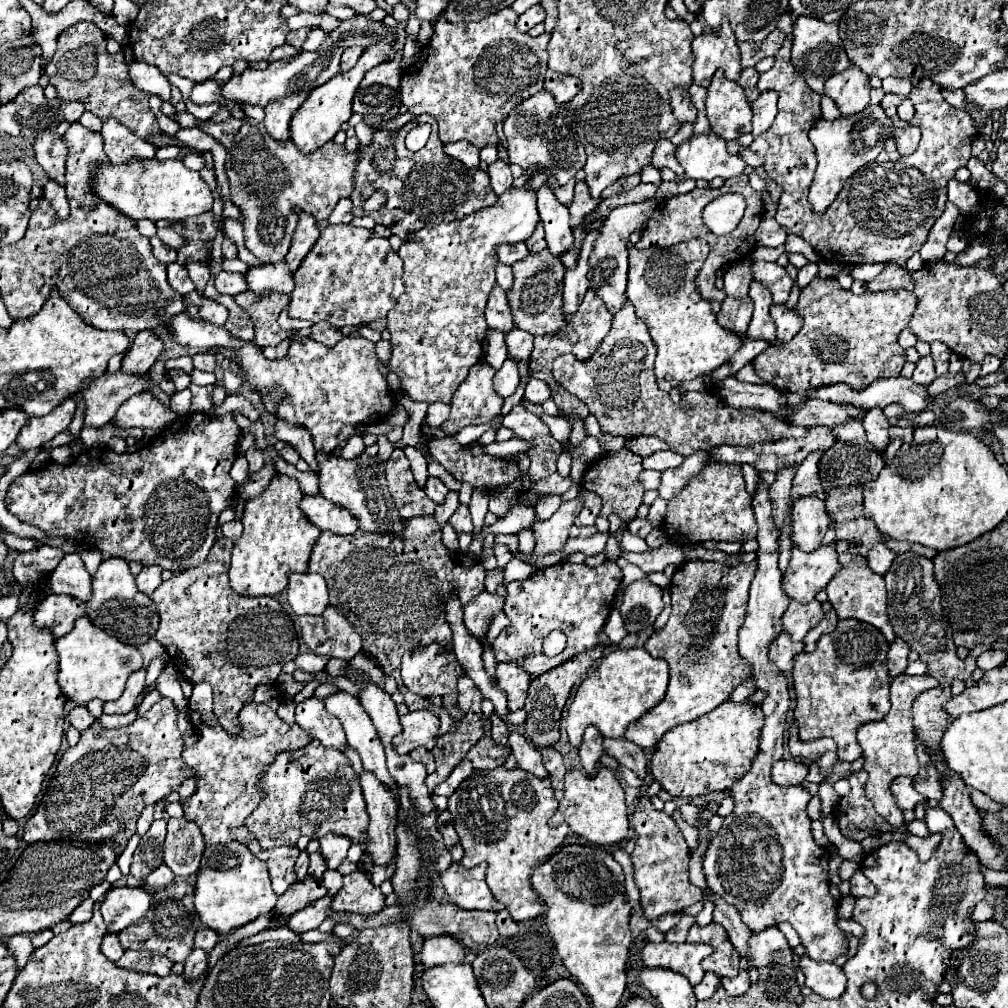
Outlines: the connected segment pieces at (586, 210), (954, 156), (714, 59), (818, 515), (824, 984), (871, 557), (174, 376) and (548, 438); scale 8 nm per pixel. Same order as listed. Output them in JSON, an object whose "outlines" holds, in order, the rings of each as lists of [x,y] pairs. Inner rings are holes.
{"outlines":[[[[584,180],[576,182],[574,200],[568,208],[570,208],[570,216],[572,216],[572,228],[578,228],[580,224],[584,224],[584,218],[596,208],[596,200],[592,200],[588,196],[588,186],[584,184]]],[[[788,36],[774,56],[774,66],[768,72],[762,72],[756,84],[760,92],[774,90],[778,94],[778,116],[766,132],[756,136],[748,148],[740,150],[740,158],[748,166],[762,166],[782,188],[774,218],[780,226],[788,228],[790,234],[798,234],[810,242],[822,260],[852,266],[864,262],[896,262],[904,266],[906,260],[926,242],[934,220],[944,212],[946,182],[954,176],[956,168],[964,166],[970,158],[972,142],[978,136],[970,112],[950,106],[942,98],[940,86],[932,84],[932,80],[920,80],[908,94],[916,108],[914,118],[910,122],[902,122],[898,118],[897,107],[905,97],[886,93],[881,106],[892,118],[894,126],[918,126],[922,130],[918,150],[912,156],[900,156],[896,140],[888,138],[878,158],[854,172],[828,210],[816,214],[806,200],[817,166],[815,149],[808,133],[822,116],[822,94],[814,92],[802,76],[796,76],[790,64],[790,46],[792,38]]],[[[722,20],[720,30],[702,32],[692,42],[694,60],[694,82],[700,86],[708,86],[708,80],[714,76],[718,68],[724,70],[728,80],[738,80],[740,68],[740,50],[736,44],[736,36],[728,24]]],[[[800,496],[792,504],[792,540],[804,552],[812,552],[822,544],[828,528],[824,502],[816,496]]],[[[808,956],[800,958],[800,970],[806,976],[806,986],[824,998],[838,998],[846,990],[846,976],[834,962],[816,962]]],[[[882,542],[874,544],[874,546],[868,550],[868,554],[866,554],[866,562],[868,562],[868,566],[870,566],[876,574],[884,574],[884,572],[890,568],[892,560],[894,560],[894,552],[888,550]]],[[[172,369],[168,373],[175,384],[175,392],[180,392],[189,386],[191,379],[184,371],[180,369]]],[[[516,404],[506,416],[502,426],[514,432],[514,438],[526,440],[532,444],[524,454],[530,458],[530,480],[544,480],[556,472],[556,458],[562,452],[562,444],[556,442],[548,426],[534,414],[526,412]]]]}

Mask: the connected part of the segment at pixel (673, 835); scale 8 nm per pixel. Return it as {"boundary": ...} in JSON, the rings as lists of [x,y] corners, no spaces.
{"boundary":[[[642,796],[636,810],[630,816],[630,824],[636,832],[636,846],[630,854],[634,868],[634,882],[640,890],[640,904],[648,920],[656,920],[664,914],[682,912],[700,900],[700,888],[688,880],[688,846],[674,824],[672,816],[662,810],[654,810],[648,796]]]}

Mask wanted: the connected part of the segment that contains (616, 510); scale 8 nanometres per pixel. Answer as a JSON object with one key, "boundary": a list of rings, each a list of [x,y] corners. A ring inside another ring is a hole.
{"boundary":[[[622,448],[620,452],[614,454],[606,454],[600,460],[592,462],[592,466],[586,470],[582,478],[582,486],[588,488],[590,492],[596,492],[602,498],[600,516],[618,514],[624,522],[630,522],[636,516],[636,510],[642,504],[642,494],[644,494],[644,486],[638,480],[640,470],[642,470],[642,458],[630,452],[628,448]]]}

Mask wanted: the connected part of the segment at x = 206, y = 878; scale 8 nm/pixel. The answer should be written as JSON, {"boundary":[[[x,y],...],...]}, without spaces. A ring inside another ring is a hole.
{"boundary":[[[240,842],[206,846],[200,868],[196,872],[194,888],[194,906],[200,922],[220,934],[230,934],[232,930],[256,920],[258,916],[268,914],[278,900],[270,886],[266,864]]]}

